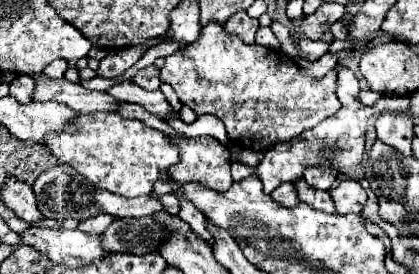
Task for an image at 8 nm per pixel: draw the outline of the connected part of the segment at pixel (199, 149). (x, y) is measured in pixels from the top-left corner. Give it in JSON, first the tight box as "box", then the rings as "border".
{"box":[170,136,232,192],"border":[[[200,136],[190,140],[176,140],[182,162],[170,168],[170,176],[176,180],[198,180],[218,192],[224,192],[232,184],[230,176],[230,152],[212,136]]]}

